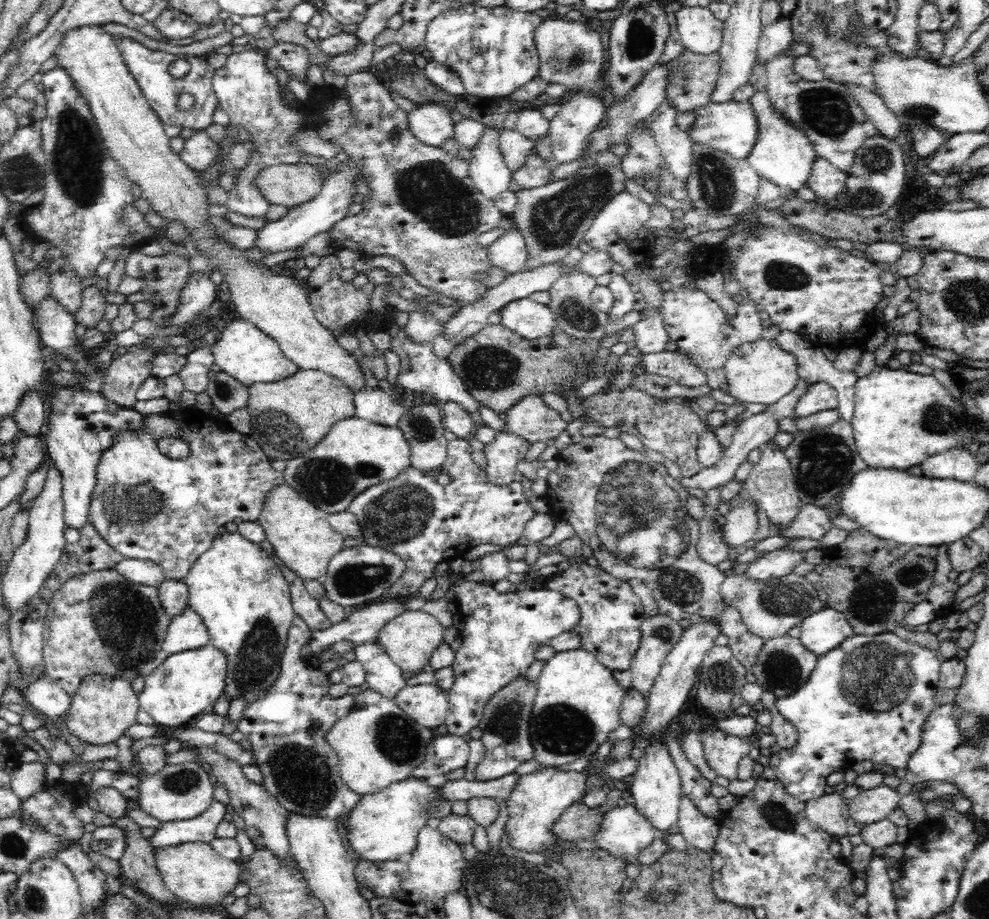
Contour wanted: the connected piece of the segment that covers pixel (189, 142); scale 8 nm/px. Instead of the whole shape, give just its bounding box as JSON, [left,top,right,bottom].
[179,131,218,170]

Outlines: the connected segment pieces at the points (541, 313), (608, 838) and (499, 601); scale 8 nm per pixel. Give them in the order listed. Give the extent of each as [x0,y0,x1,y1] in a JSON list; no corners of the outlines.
[[501,297,557,340],[593,805,661,868],[445,574,581,737]]

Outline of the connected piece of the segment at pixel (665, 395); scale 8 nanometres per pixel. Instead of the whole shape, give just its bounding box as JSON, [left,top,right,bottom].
[630,372,712,401]

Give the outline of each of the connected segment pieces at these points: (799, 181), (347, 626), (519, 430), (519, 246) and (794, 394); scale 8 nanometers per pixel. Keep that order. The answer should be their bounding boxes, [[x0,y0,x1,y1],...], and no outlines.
[[746,88,817,193],[308,598,408,655],[505,395,568,443],[487,228,528,275],[679,378,811,492]]

